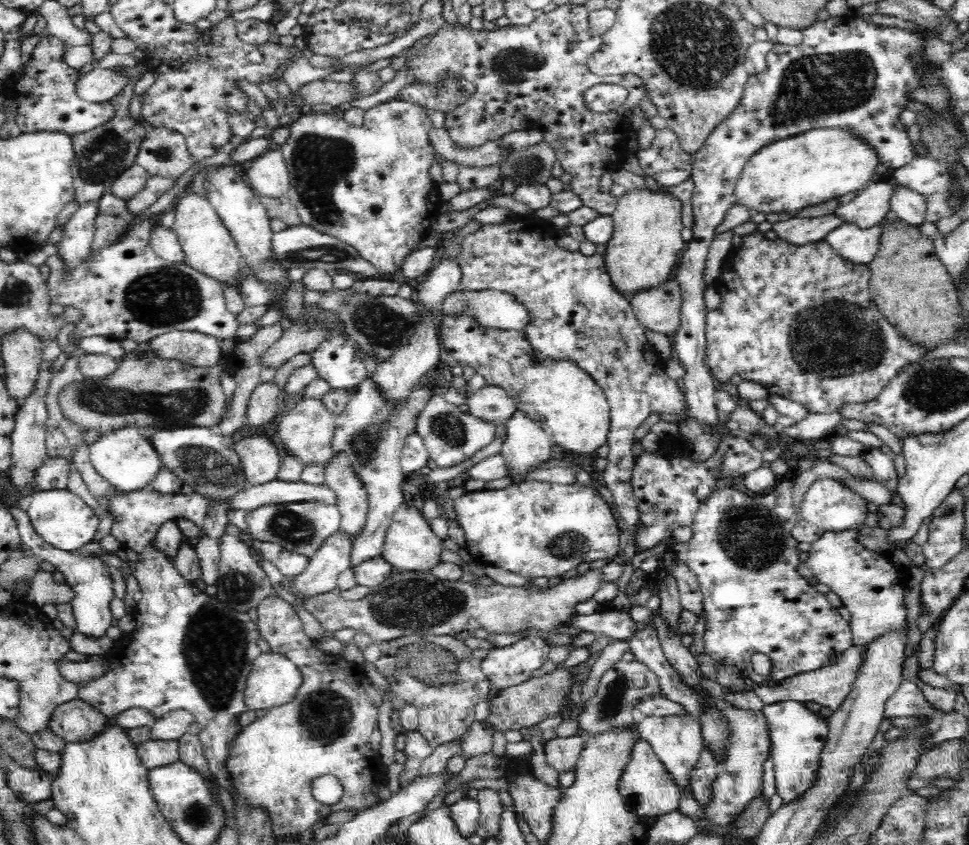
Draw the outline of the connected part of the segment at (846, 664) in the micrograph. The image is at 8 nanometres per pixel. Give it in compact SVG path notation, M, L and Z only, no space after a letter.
M852 645L832 662L818 670L811 670L791 676L780 681L772 681L773 686L758 686L754 684L754 692L765 704L772 705L784 700L794 700L798 703L815 702L823 706L825 711L834 711L846 699L858 676L859 664L862 663L862 648L864 645Z

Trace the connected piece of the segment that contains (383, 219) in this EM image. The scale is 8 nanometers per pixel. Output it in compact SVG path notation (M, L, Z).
M390 99L385 104L380 104L365 112L365 118L362 125L350 126L347 124L340 114L320 114L313 113L311 110L304 109L300 111L294 122L288 126L290 136L288 142L279 149L282 152L287 169L289 172L290 186L287 190L287 197L291 204L297 209L299 218L303 225L310 227L326 236L336 237L340 241L346 242L349 246L354 247L358 251L358 256L365 258L366 261L376 267L378 273L396 272L398 268L404 264L408 254L426 239L432 231L432 222L441 216L441 207L443 199L438 192L438 184L434 182L430 175L430 166L437 160L440 160L437 151L432 146L429 135L432 128L432 120L428 117L427 109L424 106L414 105L412 102L404 102L401 100Z

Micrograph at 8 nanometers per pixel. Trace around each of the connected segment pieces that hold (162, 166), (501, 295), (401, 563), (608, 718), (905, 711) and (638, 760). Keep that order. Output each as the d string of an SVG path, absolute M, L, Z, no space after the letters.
M154 127L147 130L135 163L150 176L180 178L194 168L196 162L188 153L186 138L173 128Z
M458 289L442 301L441 315L466 311L486 327L521 330L530 326L526 307L507 292Z
M407 502L396 508L387 526L383 540L383 554L381 555L396 572L402 571L432 571L442 563L442 542L439 536L432 532L430 524L422 518L420 508L409 506Z
M620 658L600 677L594 696L584 704L584 709L577 716L579 728L586 730L590 736L617 727L620 723L636 722L639 716L636 704L645 697L661 695L661 692L658 677L648 665Z
M903 679L900 687L886 702L885 717L894 718L894 716L919 714L920 710L926 710L927 705L928 700L926 700L916 683Z
M644 739L639 740L633 746L628 765L625 766L624 773L618 781L618 788L627 809L639 817L654 816L657 818L668 814L676 810L681 797L676 779L666 770L661 759L657 758L651 744Z

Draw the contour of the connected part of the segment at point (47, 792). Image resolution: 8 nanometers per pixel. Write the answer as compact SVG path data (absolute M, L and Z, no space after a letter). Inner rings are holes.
M16 767L5 775L5 781L17 797L24 797L35 803L48 800L52 796L53 778L43 769L37 767Z

